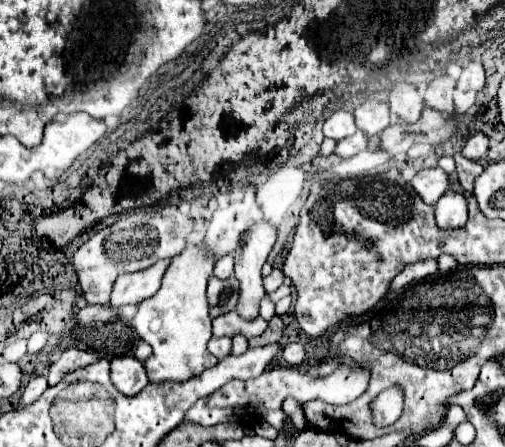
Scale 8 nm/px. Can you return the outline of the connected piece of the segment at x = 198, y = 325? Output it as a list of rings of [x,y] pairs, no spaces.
[[[188,246],[182,254],[172,258],[160,290],[152,298],[140,302],[132,320],[132,327],[138,336],[152,346],[152,356],[144,366],[150,382],[154,384],[186,382],[218,364],[218,360],[206,348],[208,340],[212,338],[206,284],[212,276],[214,260],[202,248],[204,246]]]

